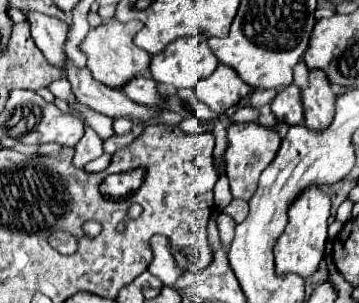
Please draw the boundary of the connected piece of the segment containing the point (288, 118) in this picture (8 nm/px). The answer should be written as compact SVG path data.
M291 83L285 89L277 93L277 97L271 101L271 111L275 113L277 119L297 125L303 121L303 109L301 109L301 89Z

